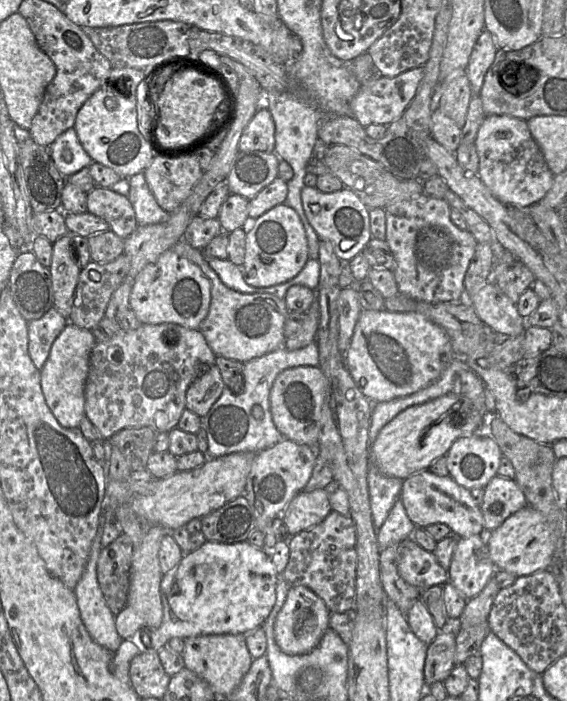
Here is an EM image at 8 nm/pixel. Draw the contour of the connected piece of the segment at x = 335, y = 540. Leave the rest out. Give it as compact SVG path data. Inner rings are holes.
M331 511L319 524L291 536L289 560L283 577L290 586L306 586L319 596L331 613L352 613L356 591L356 526L350 515Z

